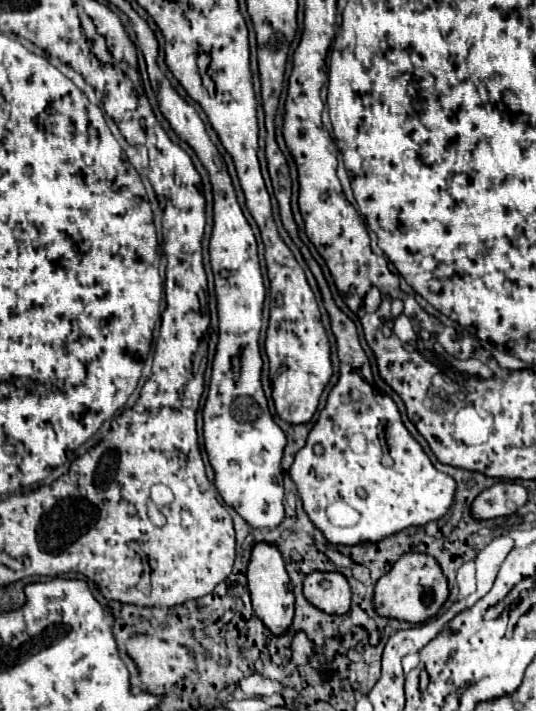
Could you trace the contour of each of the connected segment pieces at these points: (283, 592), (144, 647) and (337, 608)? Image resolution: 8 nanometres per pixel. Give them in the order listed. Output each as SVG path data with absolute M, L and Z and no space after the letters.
M266 542L256 544L252 550L246 576L248 576L248 590L250 590L254 614L266 624L270 632L274 632L274 636L284 636L294 618L294 594L292 594L288 572L284 568L284 558L278 552L278 548Z
M148 634L134 636L126 650L136 662L144 686L172 686L194 666L194 658L186 646L170 644Z
M310 572L304 578L306 600L326 614L350 610L350 586L340 572Z

